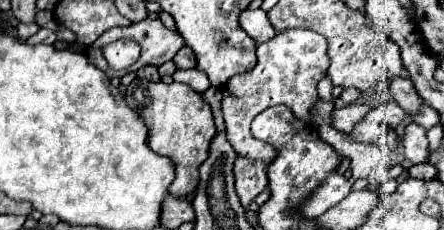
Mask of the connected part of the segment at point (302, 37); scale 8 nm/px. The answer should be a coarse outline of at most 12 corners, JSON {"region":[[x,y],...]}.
{"region":[[288,28],[256,50],[258,64],[222,88],[228,140],[270,164],[250,122],[284,104],[312,128],[328,40]]}

